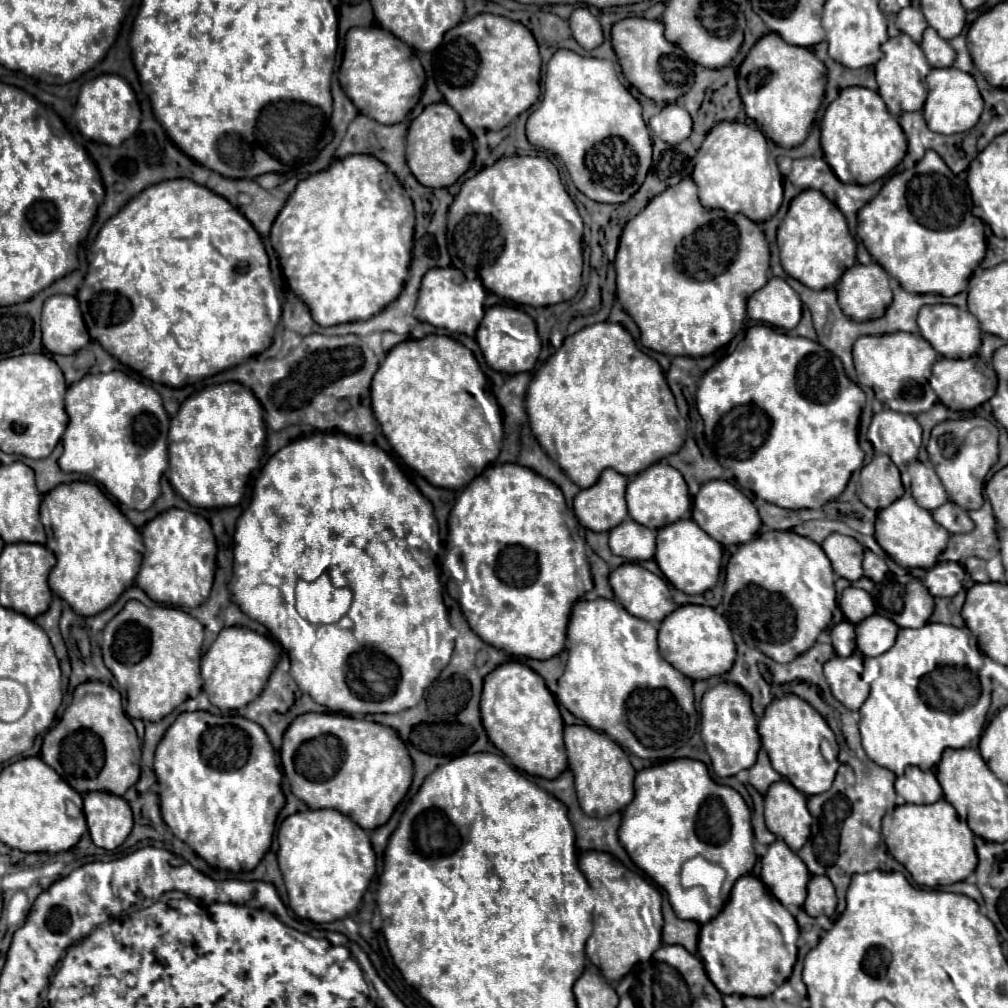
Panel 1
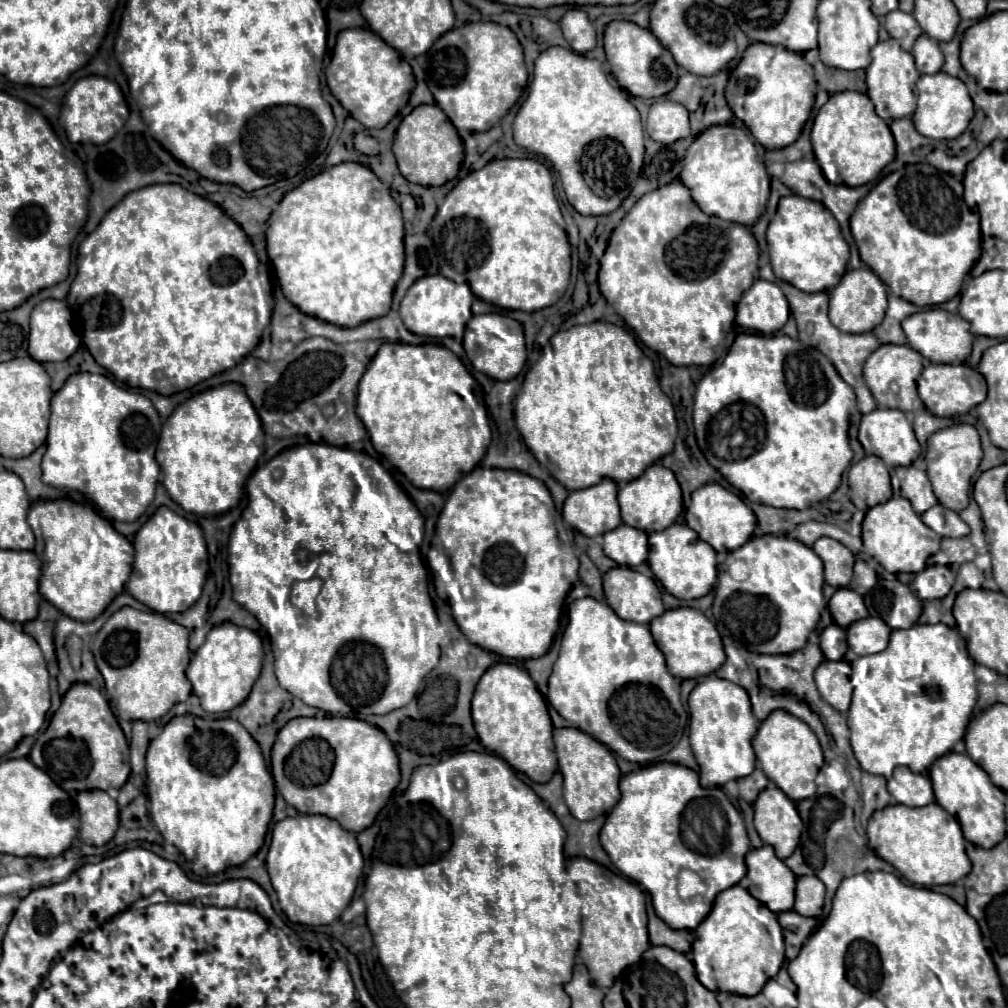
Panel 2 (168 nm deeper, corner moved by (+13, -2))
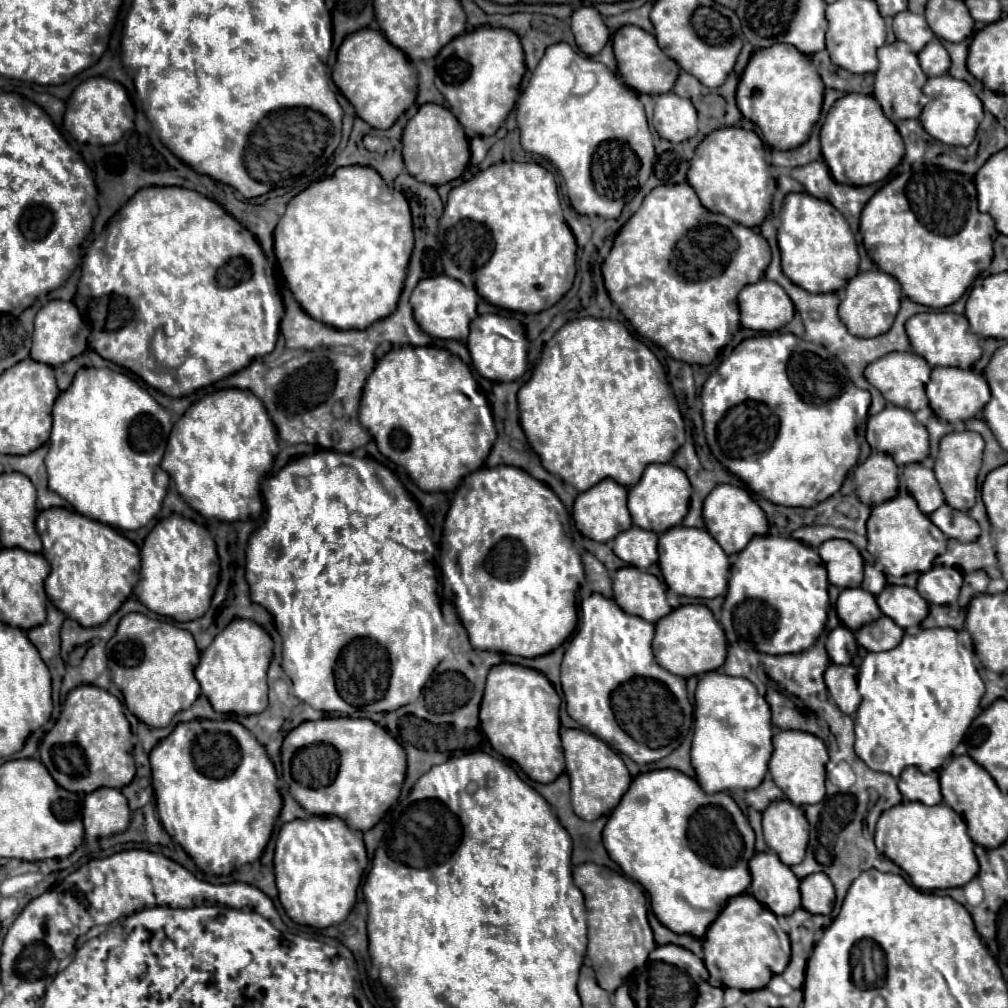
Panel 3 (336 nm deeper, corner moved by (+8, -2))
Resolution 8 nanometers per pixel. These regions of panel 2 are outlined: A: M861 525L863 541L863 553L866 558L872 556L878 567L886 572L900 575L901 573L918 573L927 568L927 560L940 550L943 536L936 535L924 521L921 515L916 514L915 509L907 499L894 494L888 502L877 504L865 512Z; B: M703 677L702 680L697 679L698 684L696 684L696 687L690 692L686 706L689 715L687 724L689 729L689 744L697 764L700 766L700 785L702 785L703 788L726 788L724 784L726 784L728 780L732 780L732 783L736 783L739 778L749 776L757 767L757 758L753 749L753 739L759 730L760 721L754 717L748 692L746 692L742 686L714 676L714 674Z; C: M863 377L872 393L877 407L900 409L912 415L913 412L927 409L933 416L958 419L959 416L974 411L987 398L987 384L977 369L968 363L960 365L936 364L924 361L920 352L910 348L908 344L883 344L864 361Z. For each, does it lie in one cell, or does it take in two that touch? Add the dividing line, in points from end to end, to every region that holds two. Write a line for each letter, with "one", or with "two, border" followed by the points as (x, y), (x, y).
A: one
B: one
C: two, border (926, 362), (916, 381), (917, 396), (925, 407)

